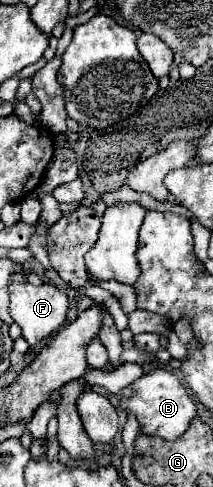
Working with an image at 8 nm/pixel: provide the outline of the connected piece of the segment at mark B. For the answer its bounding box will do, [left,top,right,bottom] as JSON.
[119,368,197,440]

